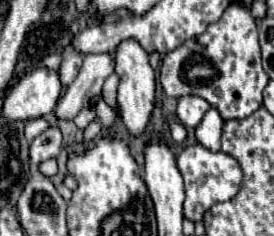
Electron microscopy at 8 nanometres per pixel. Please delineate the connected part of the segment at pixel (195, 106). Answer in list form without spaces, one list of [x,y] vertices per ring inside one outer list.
[[[188,95],[184,99],[178,99],[176,115],[178,115],[178,119],[180,119],[180,123],[184,127],[192,127],[194,129],[194,127],[200,125],[200,121],[202,121],[202,117],[204,117],[204,113],[208,109],[210,109],[210,105],[204,99]]]

